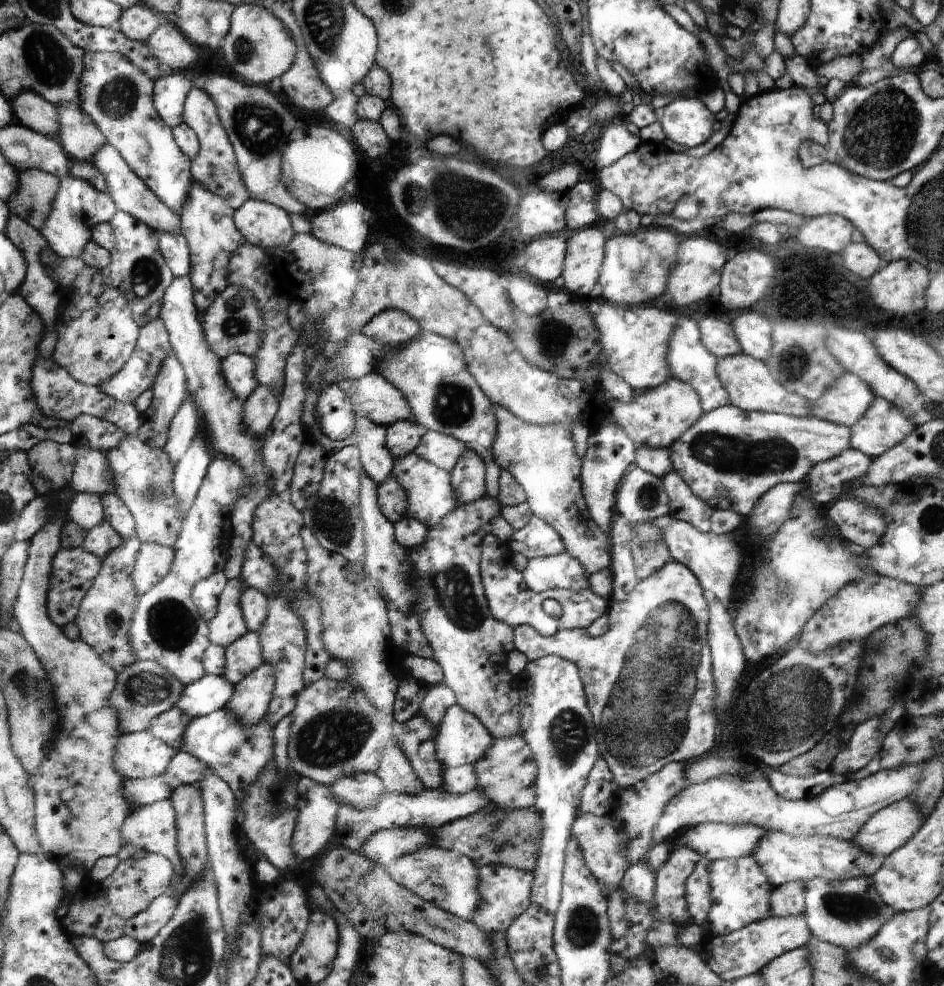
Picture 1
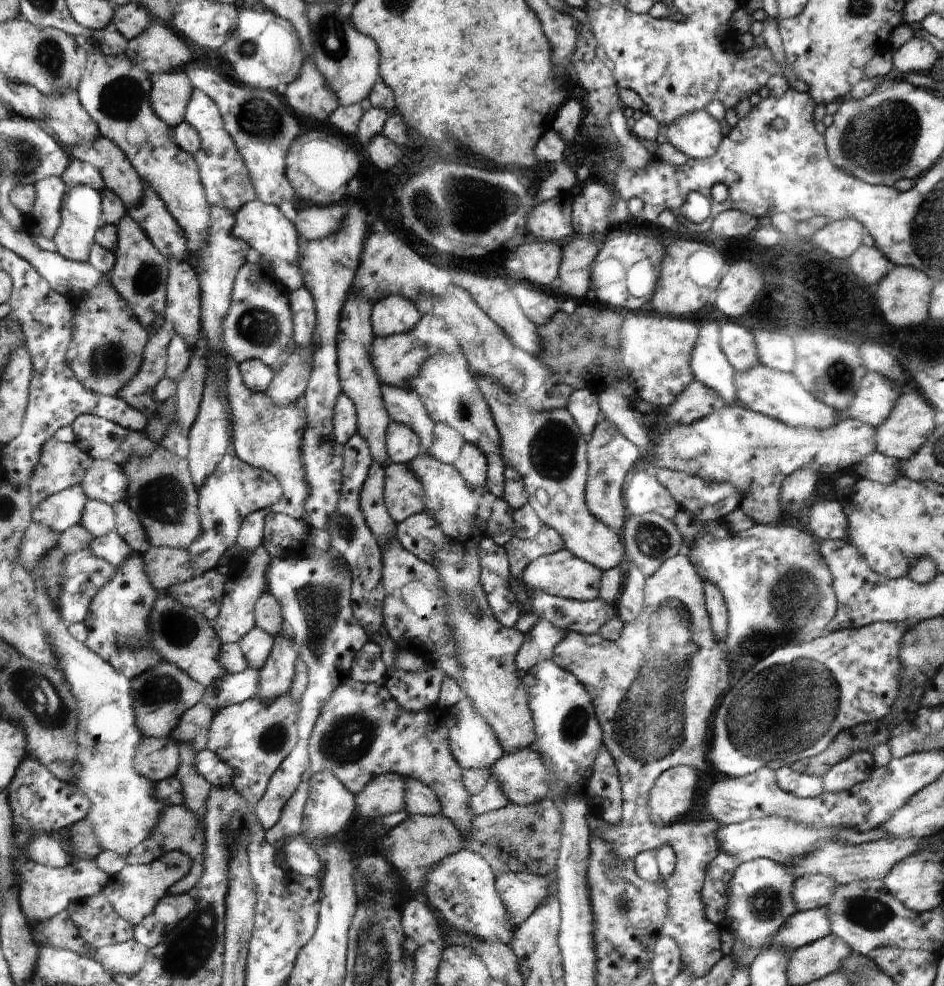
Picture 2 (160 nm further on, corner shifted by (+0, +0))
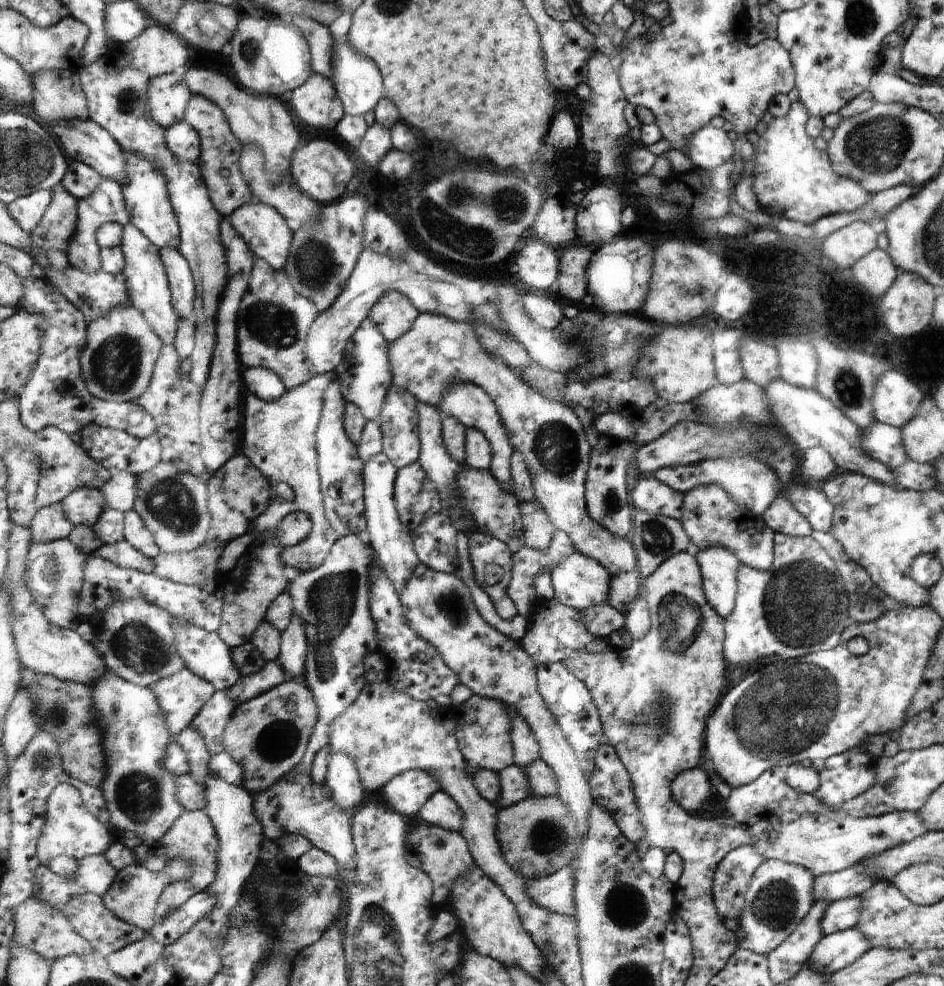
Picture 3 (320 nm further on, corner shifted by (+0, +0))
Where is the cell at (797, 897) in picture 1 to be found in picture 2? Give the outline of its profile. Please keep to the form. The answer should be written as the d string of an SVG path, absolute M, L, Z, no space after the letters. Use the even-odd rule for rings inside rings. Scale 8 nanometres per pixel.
M825 874L798 876L793 887L795 905L802 911L826 907L838 886L837 880Z

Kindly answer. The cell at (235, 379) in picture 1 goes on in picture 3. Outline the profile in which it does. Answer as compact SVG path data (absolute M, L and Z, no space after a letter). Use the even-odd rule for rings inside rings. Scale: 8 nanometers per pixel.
M266 367L246 368L244 382L248 384L250 392L267 401L278 400L288 392L281 378Z

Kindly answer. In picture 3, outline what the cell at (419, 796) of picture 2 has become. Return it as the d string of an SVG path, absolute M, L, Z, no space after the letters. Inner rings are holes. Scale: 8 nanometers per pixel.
M446 791L435 793L422 808L419 818L430 825L461 832L463 810Z

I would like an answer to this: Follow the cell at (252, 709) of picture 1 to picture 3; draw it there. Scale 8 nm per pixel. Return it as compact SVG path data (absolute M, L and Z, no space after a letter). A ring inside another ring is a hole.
M293 613L292 624L281 631L278 661L283 668L285 680L302 675L307 659L307 628L302 617Z

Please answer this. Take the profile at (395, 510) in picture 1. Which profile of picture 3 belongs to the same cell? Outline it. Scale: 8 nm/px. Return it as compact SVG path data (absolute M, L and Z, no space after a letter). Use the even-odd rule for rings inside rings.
M418 461L399 470L395 482L395 494L400 517L411 529L418 528L427 517L432 517L443 510L444 504L441 502L441 495L436 484L429 478L426 470Z

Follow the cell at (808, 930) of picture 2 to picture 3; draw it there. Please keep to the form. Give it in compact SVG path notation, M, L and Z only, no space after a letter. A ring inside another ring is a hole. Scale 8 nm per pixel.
M858 895L847 899L832 901L825 908L821 927L824 934L843 931L856 927L861 922L863 896Z

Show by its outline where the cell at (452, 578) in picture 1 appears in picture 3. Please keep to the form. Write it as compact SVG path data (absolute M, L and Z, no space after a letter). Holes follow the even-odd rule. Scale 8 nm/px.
M510 706L506 708L513 720L511 741L514 742L515 764L525 768L541 758L539 742L526 719L516 714Z

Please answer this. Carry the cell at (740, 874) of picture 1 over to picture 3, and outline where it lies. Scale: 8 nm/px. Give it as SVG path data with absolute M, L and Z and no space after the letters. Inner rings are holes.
M766 859L756 869L754 878L745 892L742 918L739 922L742 928L736 932L738 938L744 938L744 940L738 942L738 948L751 950L765 957L768 953L772 953L797 930L797 926L808 916L809 910L815 904L814 894L815 876L811 870L780 859Z

